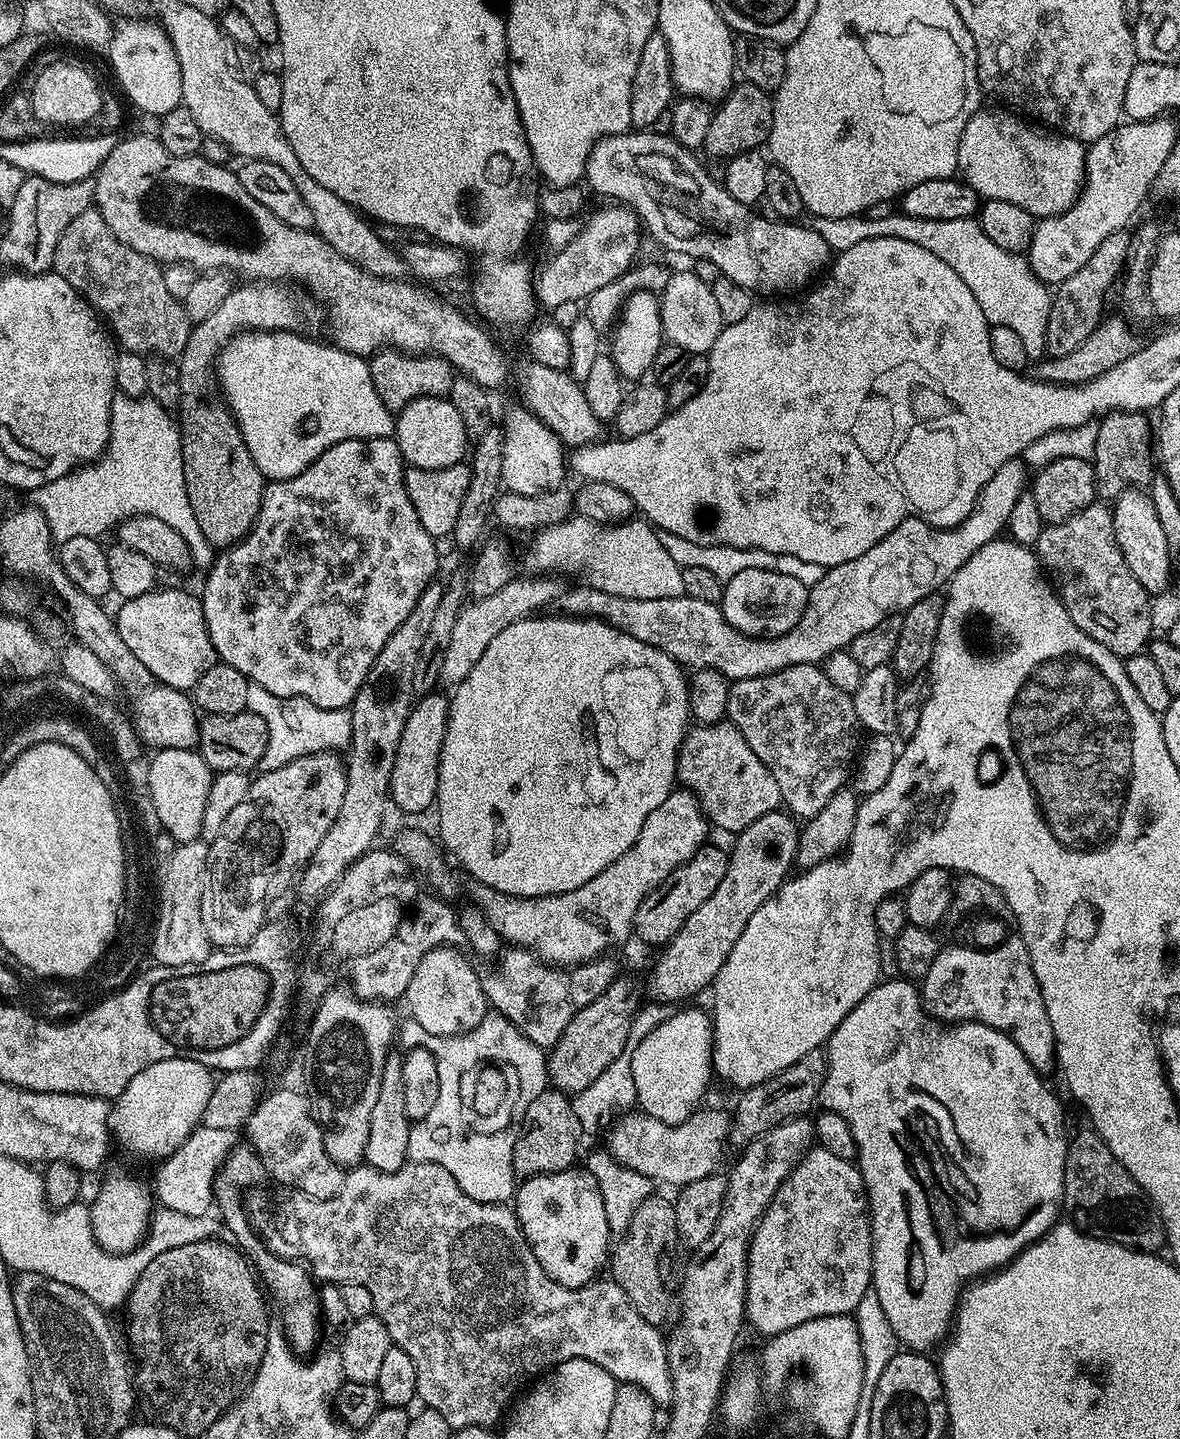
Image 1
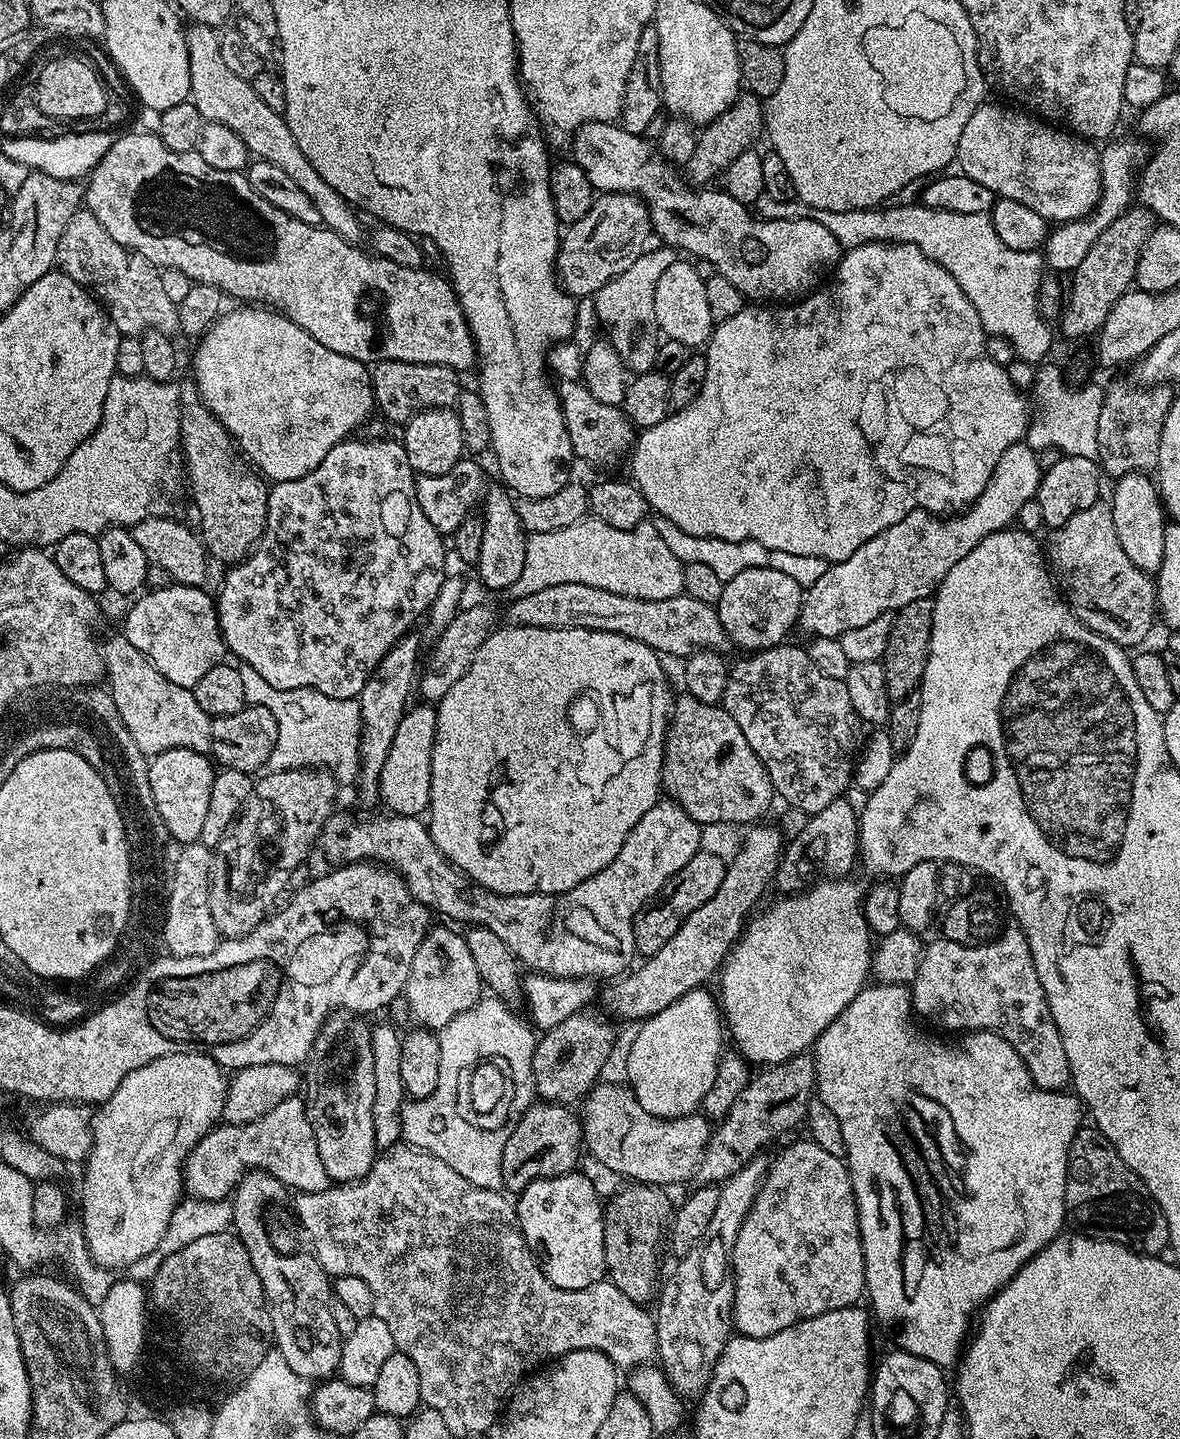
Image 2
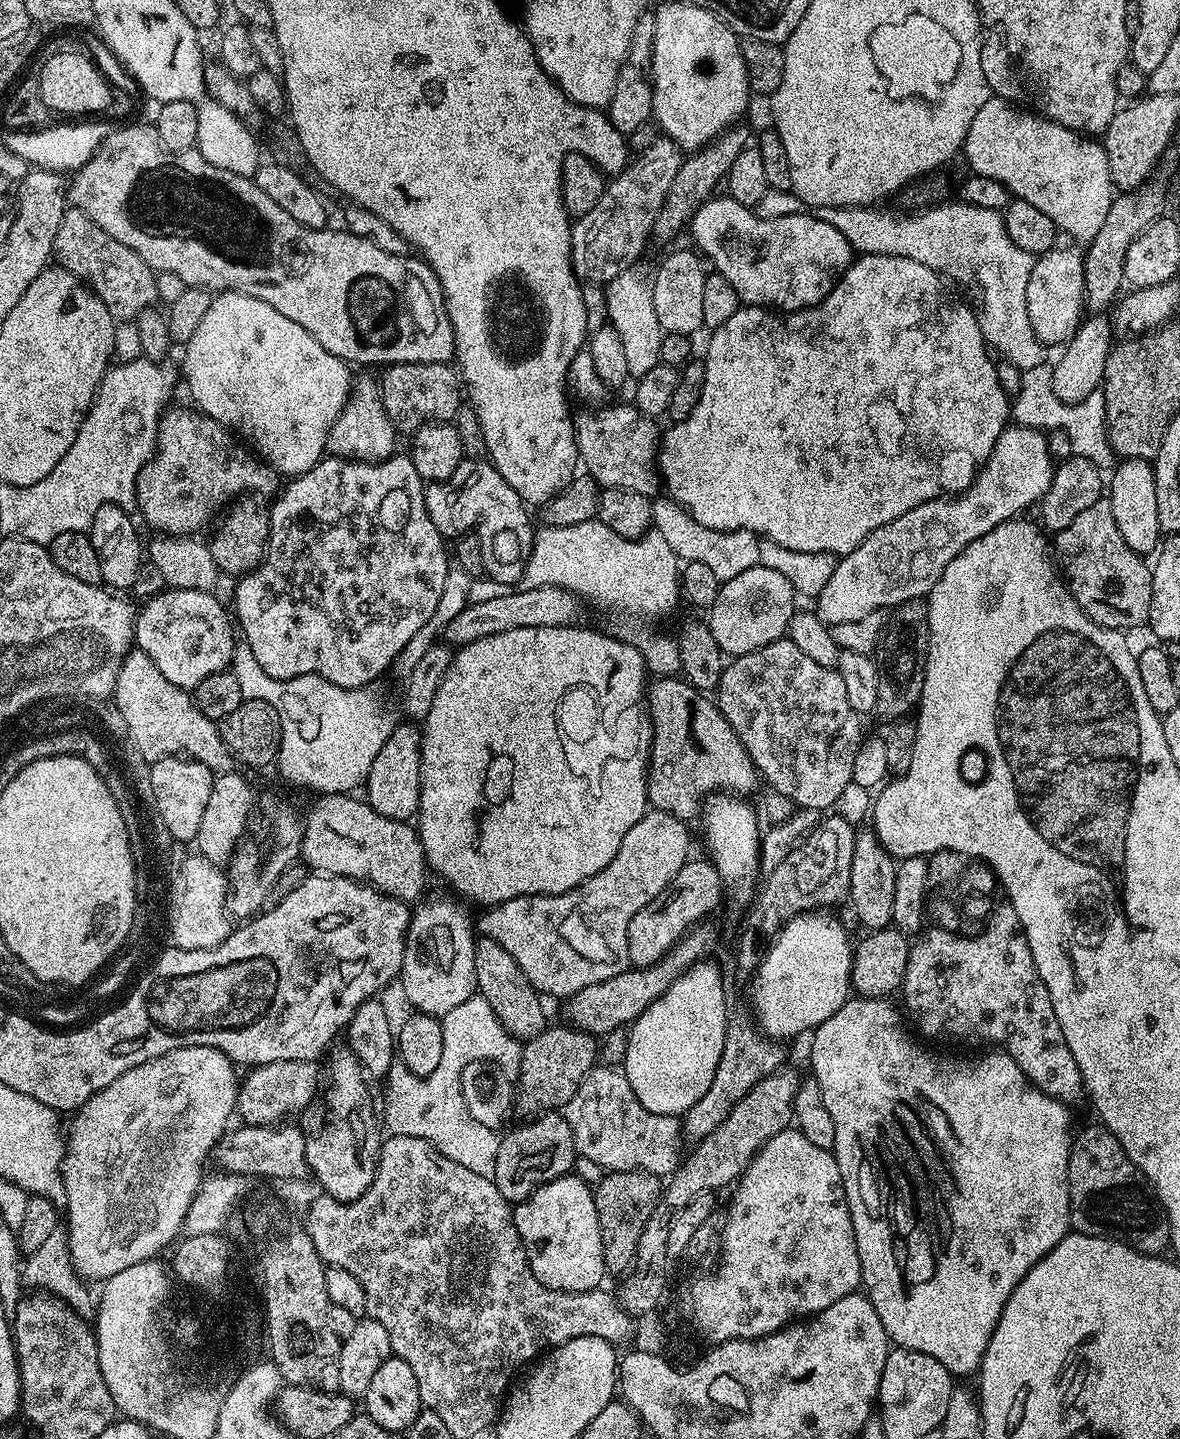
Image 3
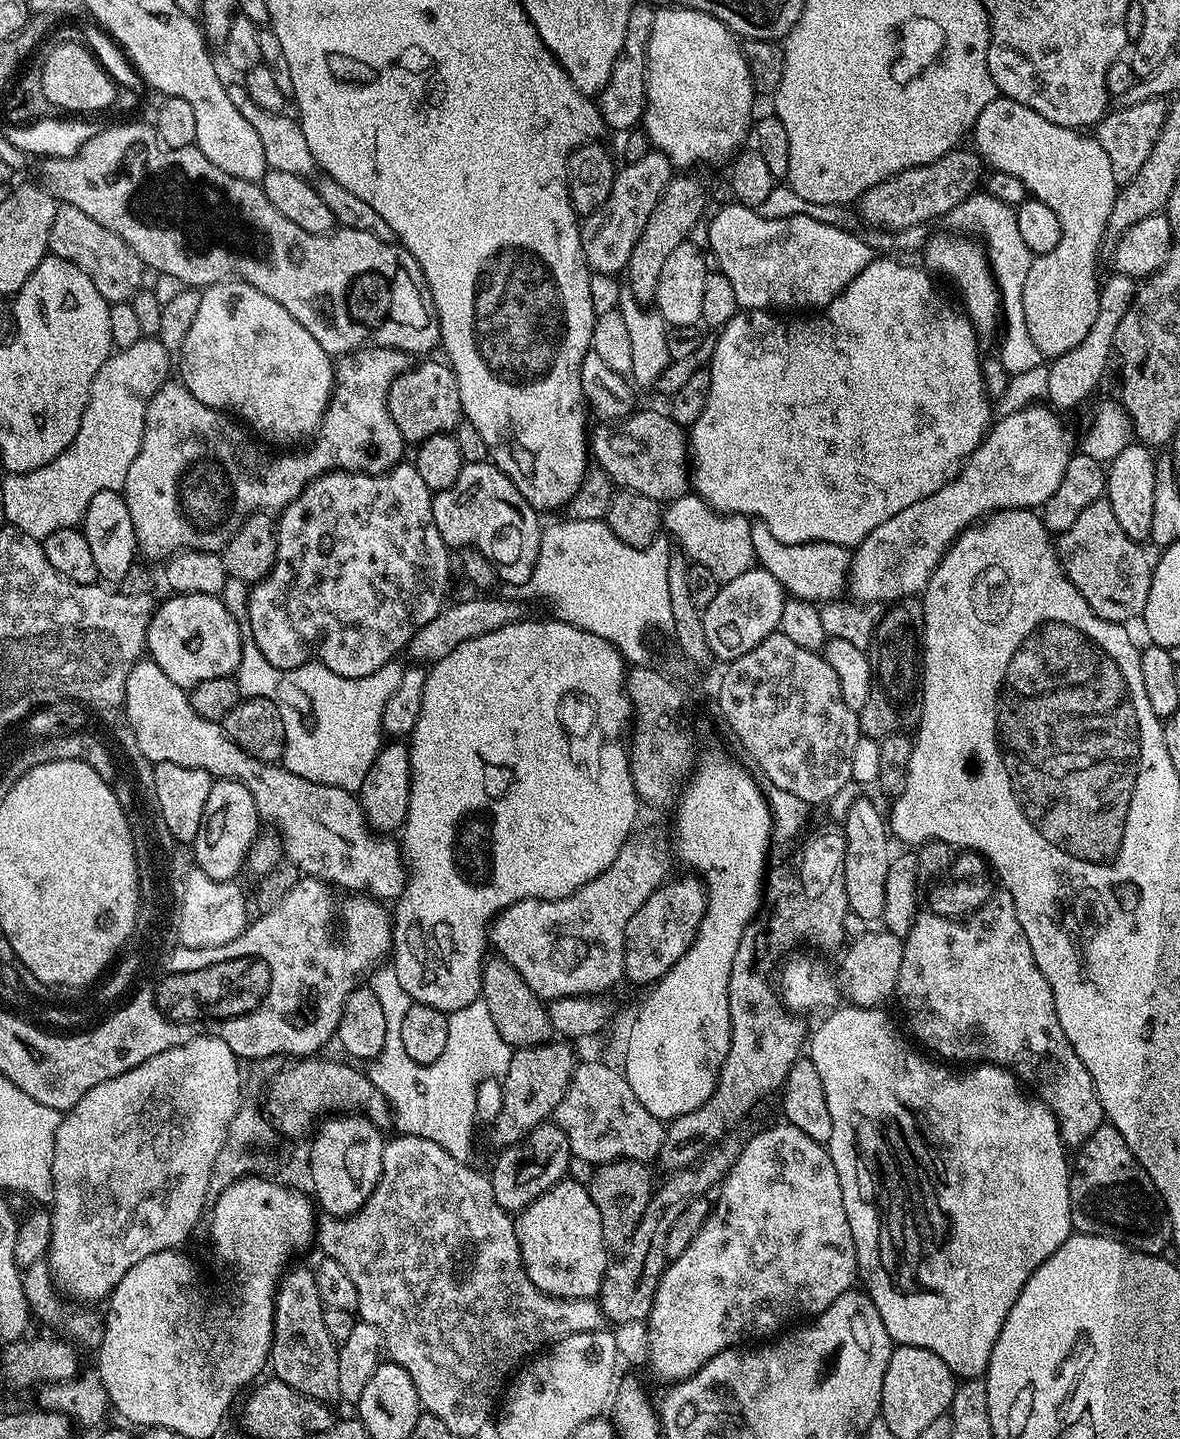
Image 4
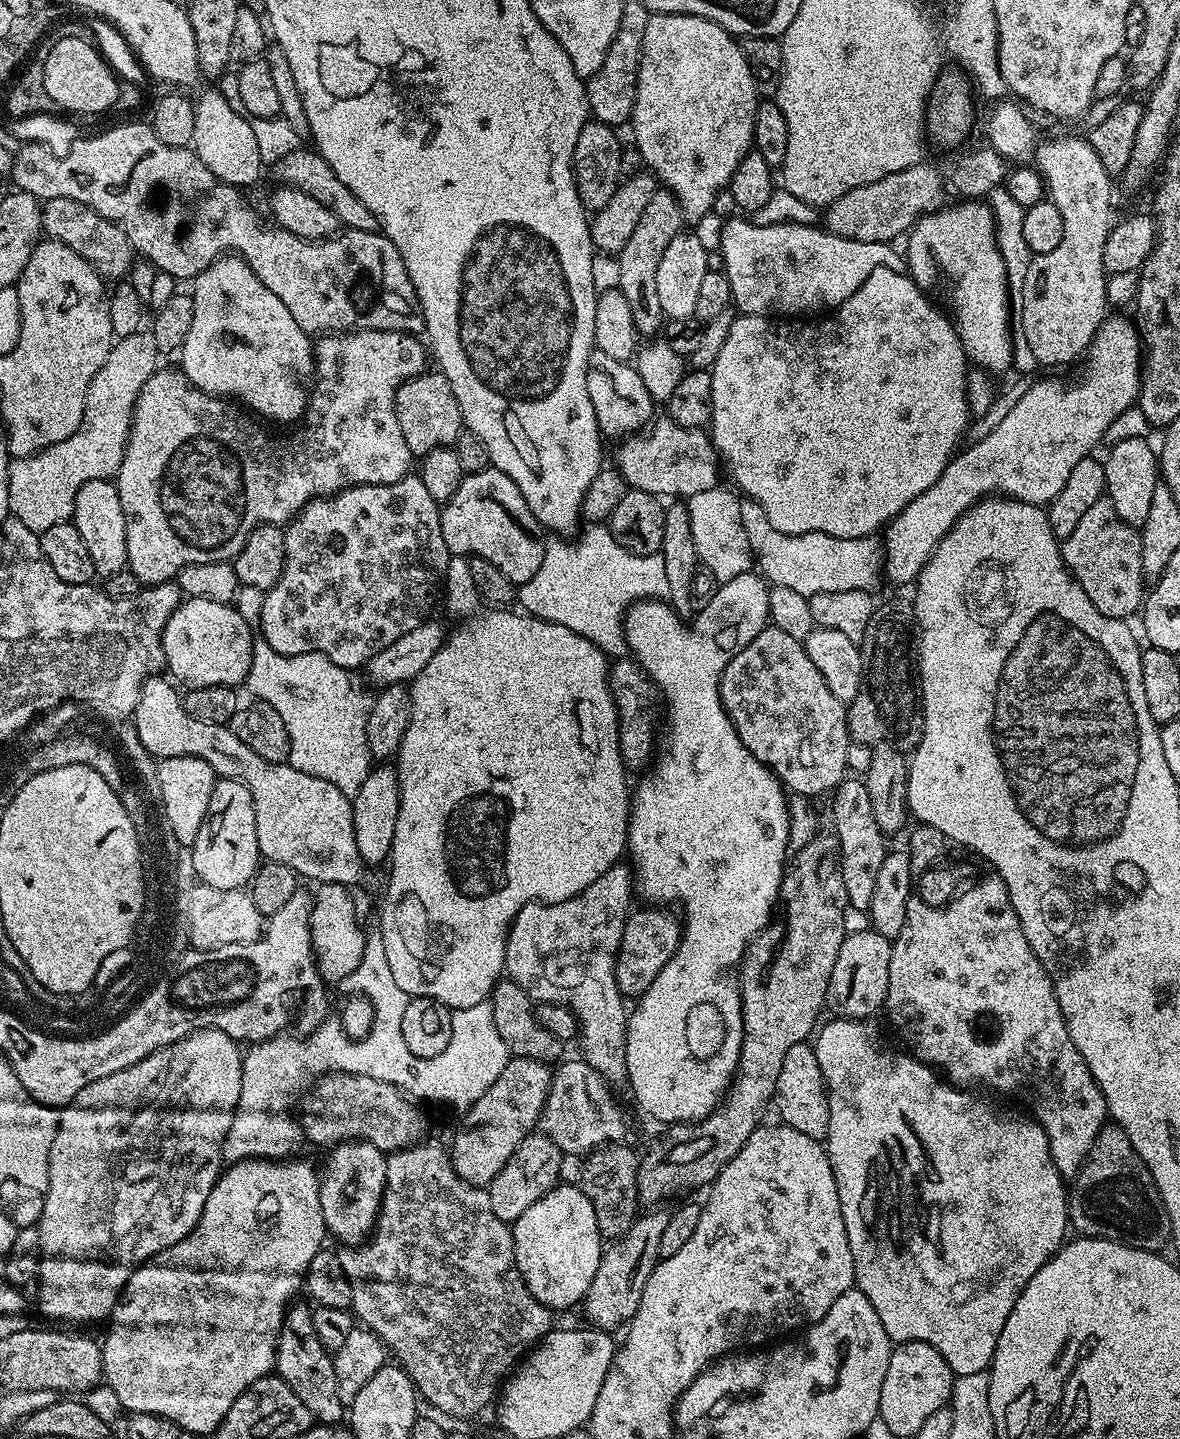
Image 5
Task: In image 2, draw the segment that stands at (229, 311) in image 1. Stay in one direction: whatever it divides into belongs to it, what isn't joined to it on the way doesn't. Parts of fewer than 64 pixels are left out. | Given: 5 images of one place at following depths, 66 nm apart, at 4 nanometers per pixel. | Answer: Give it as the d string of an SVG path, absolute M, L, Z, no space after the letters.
M181 383L179 390L180 448L182 460L184 456L188 463L188 484L200 515L199 538L211 559L220 560L225 566L239 564L264 533L269 485L242 459L236 441L204 405L195 383Z

